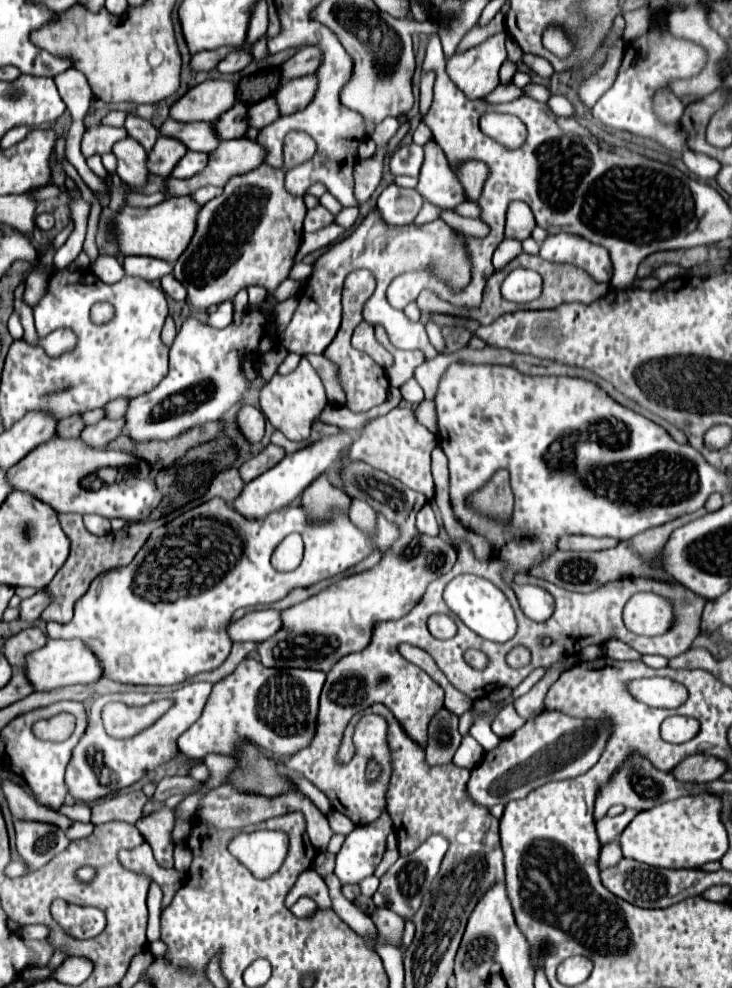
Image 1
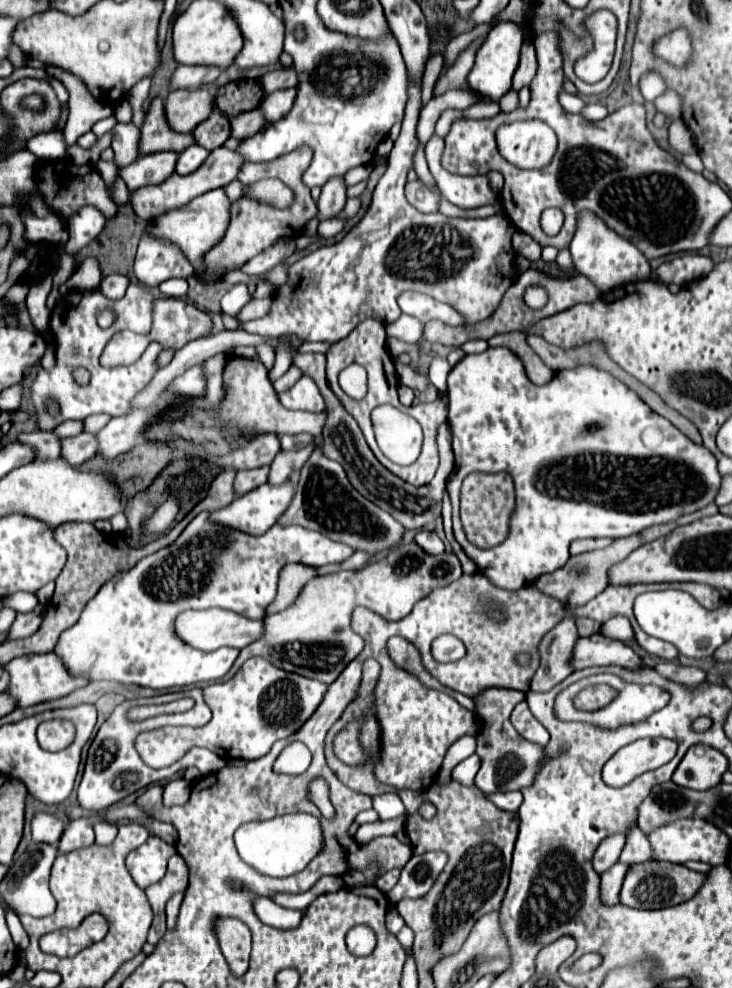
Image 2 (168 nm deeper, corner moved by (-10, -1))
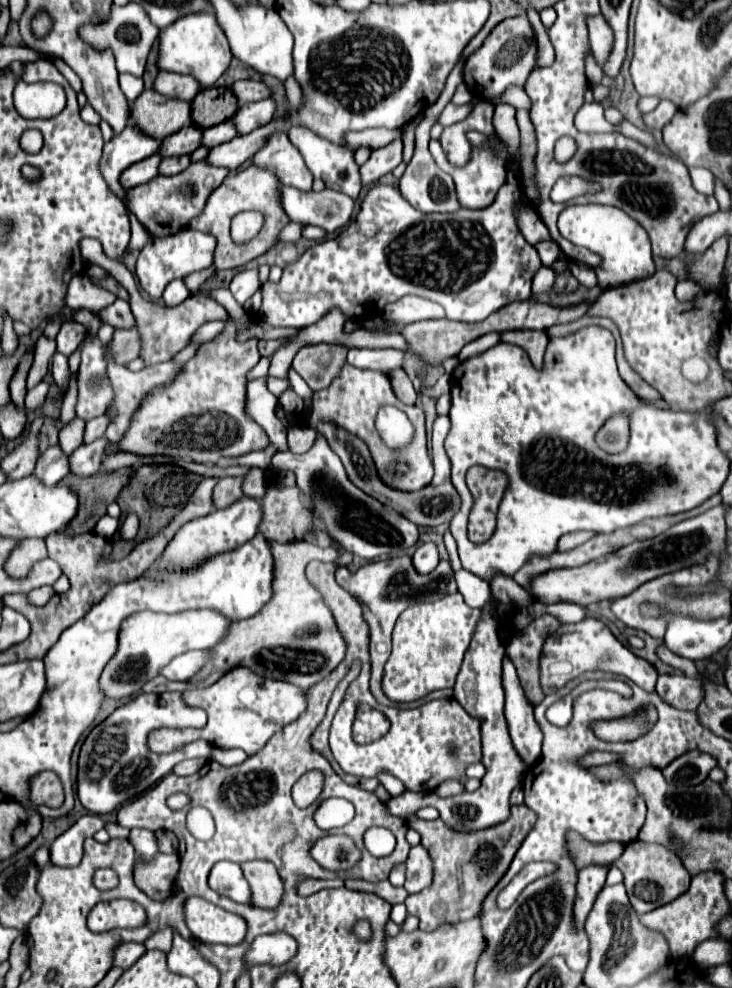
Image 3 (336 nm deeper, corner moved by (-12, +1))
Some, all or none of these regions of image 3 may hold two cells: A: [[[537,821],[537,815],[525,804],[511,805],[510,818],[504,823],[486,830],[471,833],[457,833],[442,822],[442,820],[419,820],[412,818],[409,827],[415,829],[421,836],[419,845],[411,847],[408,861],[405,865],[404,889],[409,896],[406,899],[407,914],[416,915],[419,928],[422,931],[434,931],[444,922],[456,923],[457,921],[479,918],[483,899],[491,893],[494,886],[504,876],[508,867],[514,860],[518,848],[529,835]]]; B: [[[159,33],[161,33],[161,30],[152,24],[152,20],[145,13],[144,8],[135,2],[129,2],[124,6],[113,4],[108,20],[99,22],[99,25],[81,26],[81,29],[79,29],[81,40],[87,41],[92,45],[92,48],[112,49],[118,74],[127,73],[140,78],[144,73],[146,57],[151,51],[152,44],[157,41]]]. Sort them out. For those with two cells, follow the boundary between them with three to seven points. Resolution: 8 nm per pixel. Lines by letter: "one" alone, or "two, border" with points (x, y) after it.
A: two, border (420, 843), (431, 859), (431, 882), (419, 891), (409, 894)
B: one

